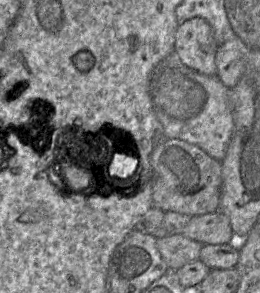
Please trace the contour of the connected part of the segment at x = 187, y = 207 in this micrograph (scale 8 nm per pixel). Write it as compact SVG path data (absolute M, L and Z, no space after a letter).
M165 139L153 152L153 207L189 217L219 210L222 184L221 161L214 159L198 146L181 139Z

